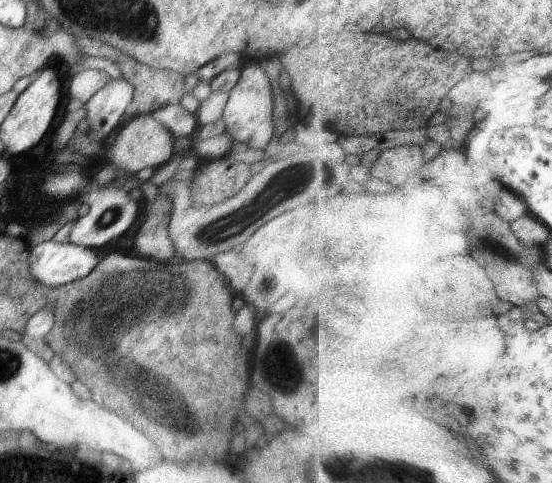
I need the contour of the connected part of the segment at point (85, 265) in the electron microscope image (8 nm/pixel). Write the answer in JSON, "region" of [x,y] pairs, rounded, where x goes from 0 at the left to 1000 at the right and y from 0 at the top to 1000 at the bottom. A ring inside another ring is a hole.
{"region":[[[94,495],[54,513],[56,573],[82,594],[114,594],[152,576],[179,545],[172,516]]]}

